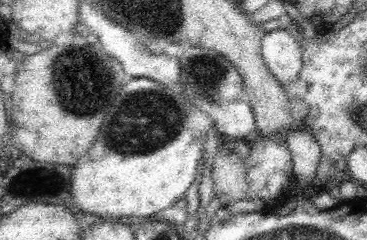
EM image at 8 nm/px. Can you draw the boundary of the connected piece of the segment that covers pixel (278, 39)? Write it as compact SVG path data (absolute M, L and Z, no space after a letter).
M275 29L264 35L261 55L276 77L285 87L300 74L302 68L302 47L286 29Z

